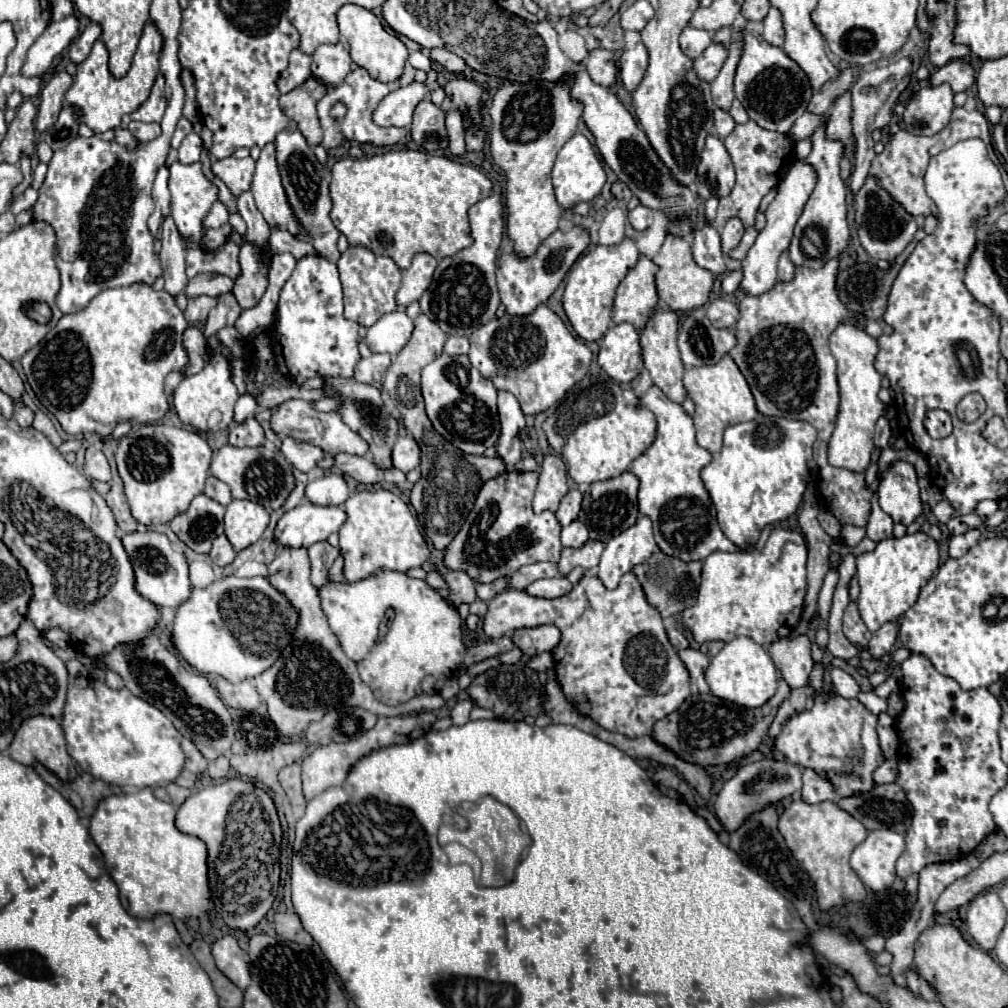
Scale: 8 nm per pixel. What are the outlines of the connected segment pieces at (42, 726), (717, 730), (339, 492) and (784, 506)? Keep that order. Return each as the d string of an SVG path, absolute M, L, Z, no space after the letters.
M35 715L35 717L27 717L21 721L19 729L15 731L15 737L13 737L13 743L9 745L7 753L23 763L23 765L31 765L33 761L39 761L43 763L47 769L51 769L57 777L61 777L63 781L73 781L73 777L77 775L75 771L75 763L73 759L69 757L67 753L67 747L65 747L65 735L63 735L63 729L61 729L61 723L53 717L47 717L47 715Z
M779 681L777 693L757 709L739 707L735 703L723 701L711 693L707 695L691 695L683 701L683 705L673 711L669 717L661 719L653 727L653 741L675 753L679 759L701 765L701 767L715 767L715 765L729 765L745 755L751 755L757 751L763 743L763 737L785 697L789 697L789 685L785 681Z
M325 473L323 477L313 479L305 487L307 501L315 505L343 505L347 495L349 495L349 489L345 479L335 473Z
M757 415L753 421L725 431L723 451L701 471L705 489L717 509L721 531L735 545L753 545L763 527L791 517L803 499L813 465L811 447L817 439L813 425L783 417Z

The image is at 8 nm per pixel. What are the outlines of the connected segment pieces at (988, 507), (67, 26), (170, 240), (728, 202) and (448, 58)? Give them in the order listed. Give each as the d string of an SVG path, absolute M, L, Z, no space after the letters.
M981 501L981 503L975 507L975 513L977 513L981 519L991 517L995 511L997 511L997 503L995 503L995 501Z
M75 15L65 17L61 21L51 21L43 31L43 35L31 45L27 61L23 65L23 75L43 77L51 61L57 55L61 55L77 35L79 35L79 21Z
M167 217L163 223L163 247L161 247L161 267L163 267L163 279L165 279L165 291L173 297L183 293L187 285L185 275L185 247L177 233L177 227L173 225L173 219Z
M747 121L745 125L737 125L729 137L723 139L725 149L733 161L737 183L731 191L729 197L719 199L719 209L717 209L717 219L715 219L715 229L721 231L727 219L739 217L745 227L755 225L755 215L759 209L761 199L779 185L779 181L785 177L787 169L793 165L795 159L795 143L789 135L783 133L769 133L761 129L755 121Z
M431 49L431 59L451 73L461 73L467 67L461 57L457 57L455 53L449 53L447 49Z

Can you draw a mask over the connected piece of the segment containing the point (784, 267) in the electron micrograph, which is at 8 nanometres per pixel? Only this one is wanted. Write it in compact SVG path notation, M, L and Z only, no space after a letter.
M783 251L781 257L779 257L779 279L781 281L791 281L793 273L795 273L795 265L789 259L789 251Z

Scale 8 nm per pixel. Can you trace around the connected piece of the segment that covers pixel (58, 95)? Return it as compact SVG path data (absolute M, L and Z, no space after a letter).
M59 71L59 73L53 73L43 89L41 89L41 105L39 105L39 115L37 115L37 121L35 121L35 127L39 133L47 131L59 117L59 111L63 107L63 99L65 99L65 93L67 89L71 87L73 79L69 73L65 71Z

